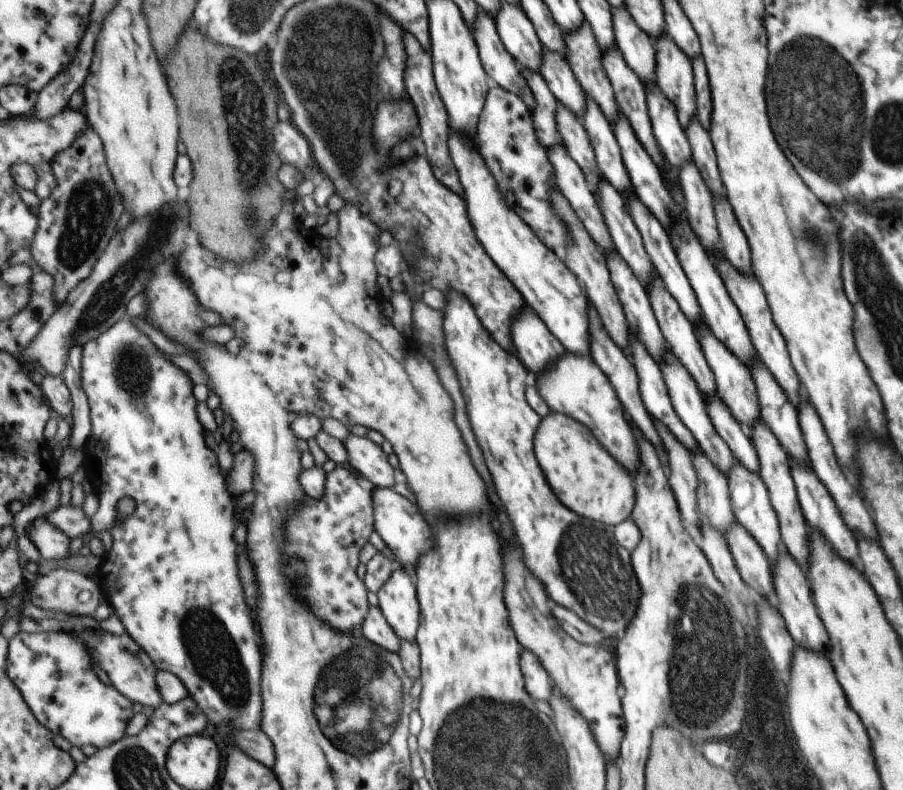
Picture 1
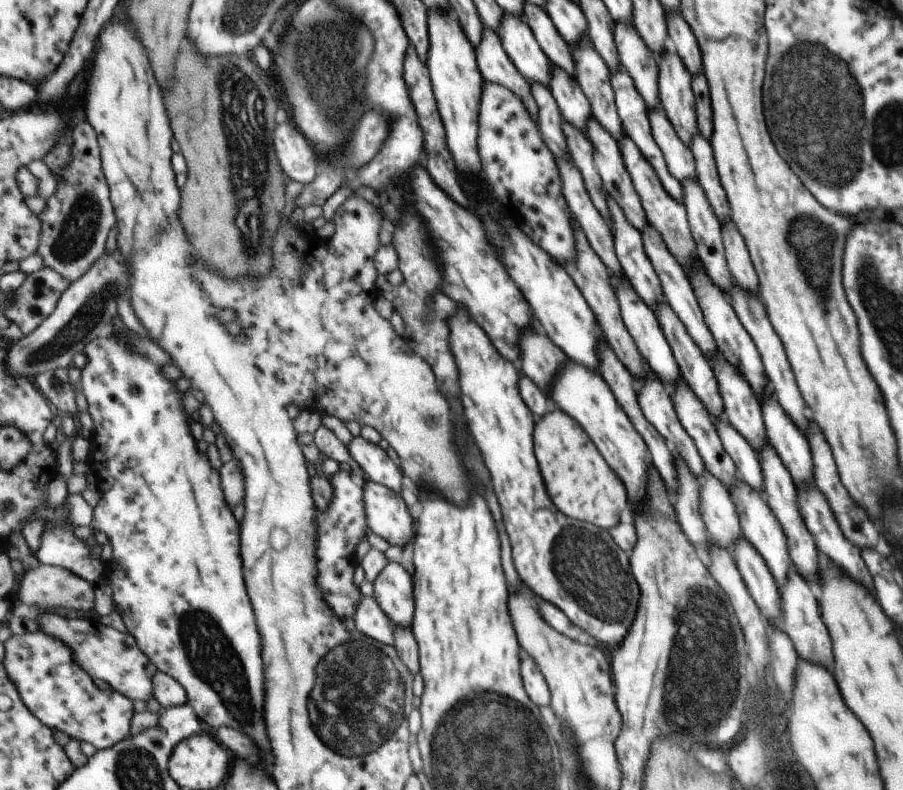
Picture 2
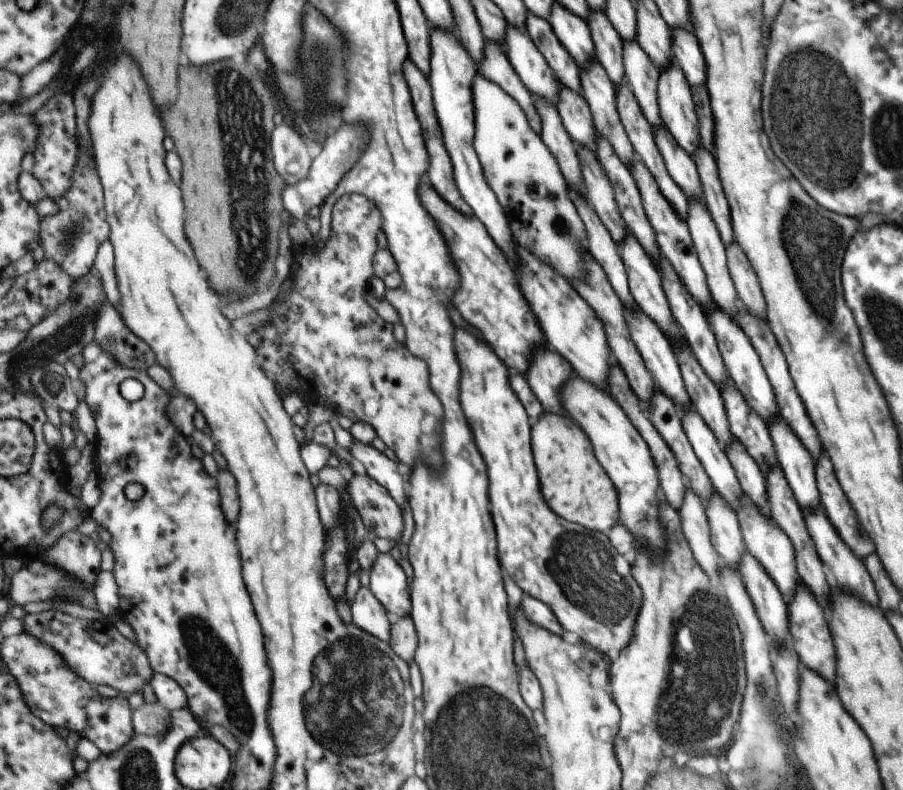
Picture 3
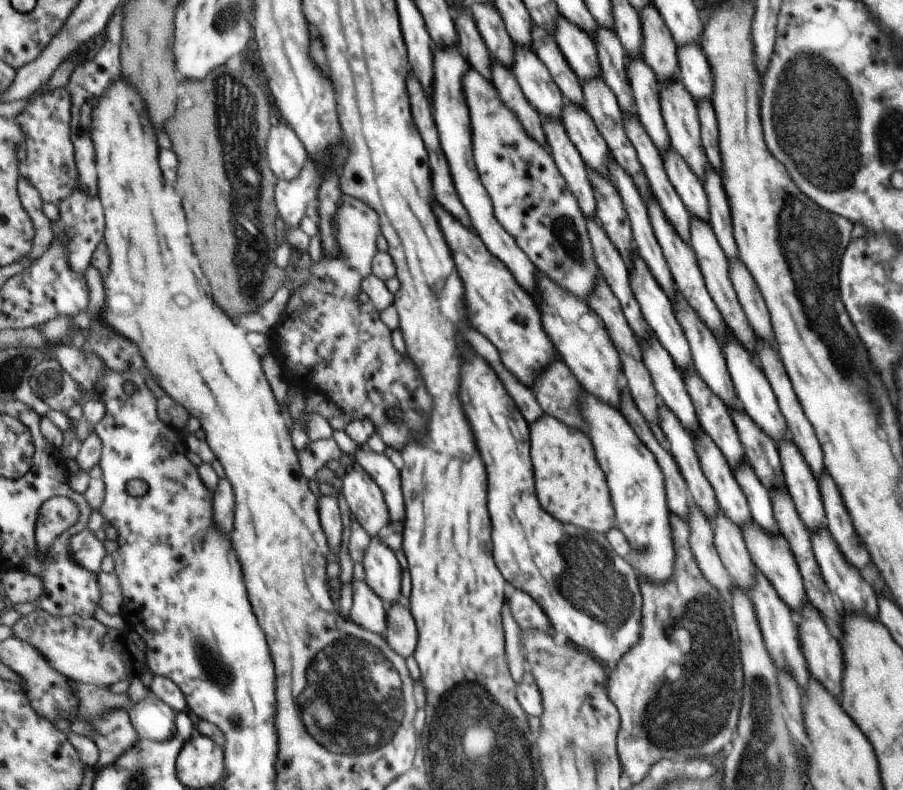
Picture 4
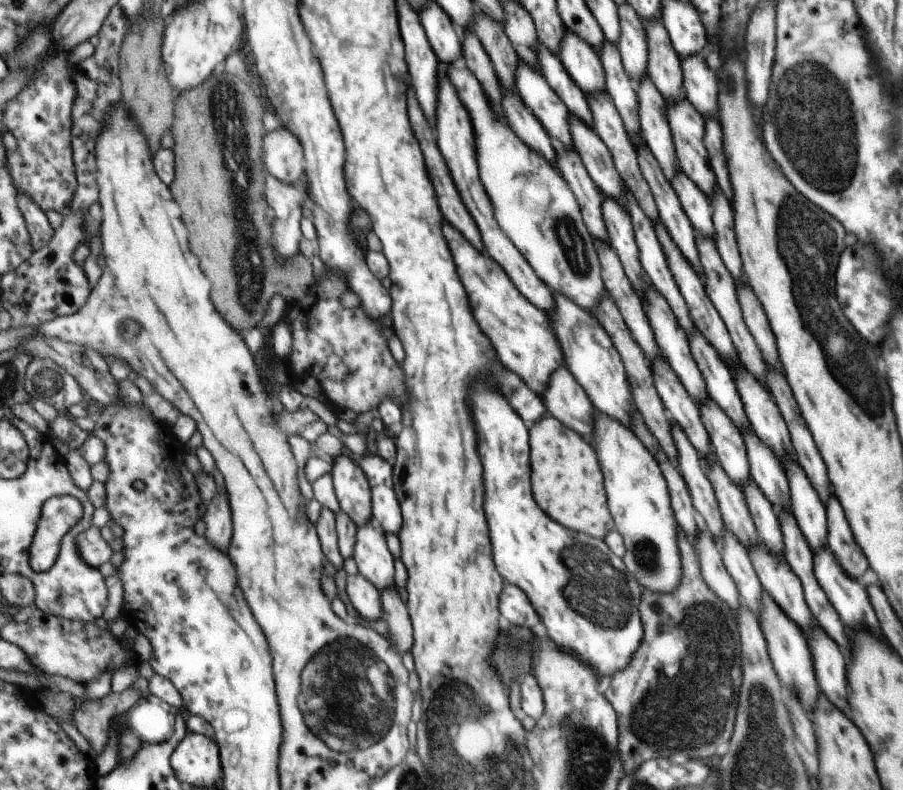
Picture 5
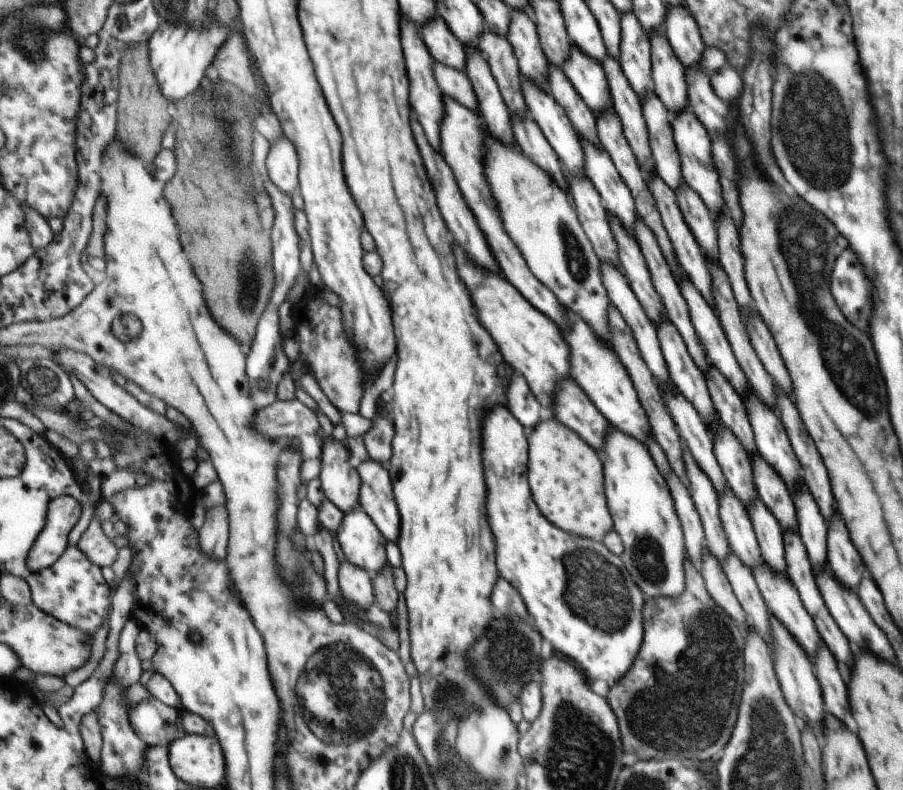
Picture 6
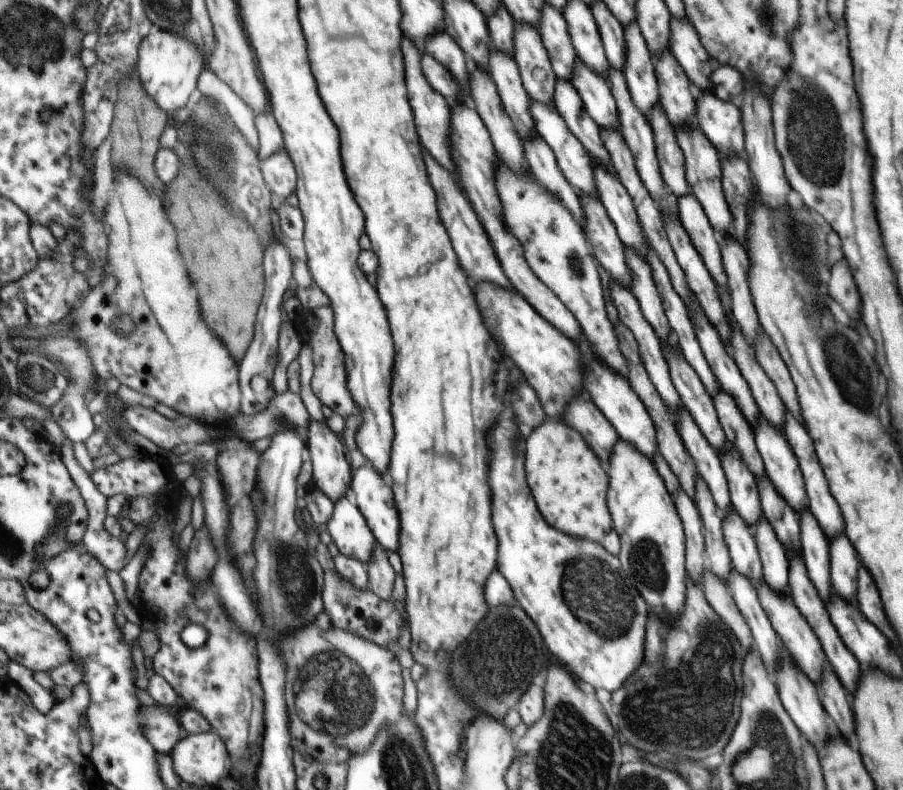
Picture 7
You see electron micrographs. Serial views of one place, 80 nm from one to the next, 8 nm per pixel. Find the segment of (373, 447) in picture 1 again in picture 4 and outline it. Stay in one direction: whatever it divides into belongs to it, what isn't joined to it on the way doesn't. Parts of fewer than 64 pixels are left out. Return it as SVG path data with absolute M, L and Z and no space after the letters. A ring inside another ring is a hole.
M361 447L355 454L356 464L367 471L384 491L392 522L405 518L405 496L403 496L403 480L397 466L385 456L367 447Z

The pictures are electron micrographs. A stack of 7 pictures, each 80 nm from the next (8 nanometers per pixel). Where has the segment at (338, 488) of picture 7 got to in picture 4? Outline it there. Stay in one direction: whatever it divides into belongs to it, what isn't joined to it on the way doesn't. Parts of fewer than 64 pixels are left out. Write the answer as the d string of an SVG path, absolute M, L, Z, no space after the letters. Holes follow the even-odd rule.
M354 464L351 468L345 468L341 481L341 492L351 513L372 537L377 537L385 526L391 525L392 516L384 491L367 471Z

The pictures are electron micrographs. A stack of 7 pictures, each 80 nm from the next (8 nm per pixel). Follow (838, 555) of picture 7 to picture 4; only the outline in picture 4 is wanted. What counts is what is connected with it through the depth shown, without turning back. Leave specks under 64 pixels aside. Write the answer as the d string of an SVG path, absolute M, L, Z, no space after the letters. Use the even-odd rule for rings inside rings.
M827 472L821 474L818 478L818 488L821 492L821 500L823 500L823 510L825 510L825 520L827 520L827 528L835 540L835 544L839 546L841 554L859 570L863 566L867 566L869 556L867 550L861 542L861 538L855 534L851 520L847 516L847 510L841 502L841 496L837 492L835 482L831 480L831 476Z

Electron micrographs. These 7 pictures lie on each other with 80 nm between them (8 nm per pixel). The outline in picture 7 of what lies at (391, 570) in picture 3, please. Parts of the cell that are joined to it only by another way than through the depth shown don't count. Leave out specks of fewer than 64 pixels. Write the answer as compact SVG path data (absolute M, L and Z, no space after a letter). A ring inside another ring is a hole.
M345 497L335 501L334 513L327 528L328 539L333 540L341 554L366 565L373 560L374 552L381 544L358 503L353 504Z

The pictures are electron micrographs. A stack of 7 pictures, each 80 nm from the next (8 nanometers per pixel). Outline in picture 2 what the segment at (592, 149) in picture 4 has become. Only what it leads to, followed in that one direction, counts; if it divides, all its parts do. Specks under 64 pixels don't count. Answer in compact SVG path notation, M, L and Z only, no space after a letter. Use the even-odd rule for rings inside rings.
M550 64L550 68L547 88L560 110L563 121L571 123L584 134L585 121L591 115L588 100L574 77L555 65Z

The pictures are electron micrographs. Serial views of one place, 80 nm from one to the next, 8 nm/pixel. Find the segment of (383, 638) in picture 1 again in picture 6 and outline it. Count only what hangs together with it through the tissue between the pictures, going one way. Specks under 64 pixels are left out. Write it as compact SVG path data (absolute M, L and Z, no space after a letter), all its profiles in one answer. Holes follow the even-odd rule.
M347 559L342 563L339 575L342 594L349 603L361 611L377 604L373 577Z

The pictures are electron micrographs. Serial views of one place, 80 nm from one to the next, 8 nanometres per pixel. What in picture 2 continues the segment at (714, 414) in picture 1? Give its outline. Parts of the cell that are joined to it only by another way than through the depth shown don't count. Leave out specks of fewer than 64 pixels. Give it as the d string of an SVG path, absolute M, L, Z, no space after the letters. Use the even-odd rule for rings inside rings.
M725 418L712 419L723 450L731 457L739 478L751 488L761 490L762 474L756 450L741 433Z

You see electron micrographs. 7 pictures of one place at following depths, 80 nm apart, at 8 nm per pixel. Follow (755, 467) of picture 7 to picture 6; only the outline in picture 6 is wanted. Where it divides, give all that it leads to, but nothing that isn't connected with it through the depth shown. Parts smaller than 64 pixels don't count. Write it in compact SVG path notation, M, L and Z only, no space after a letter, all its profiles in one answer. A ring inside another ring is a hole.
M711 364L704 370L704 379L719 422L731 430L751 458L756 448L742 398L719 369Z

